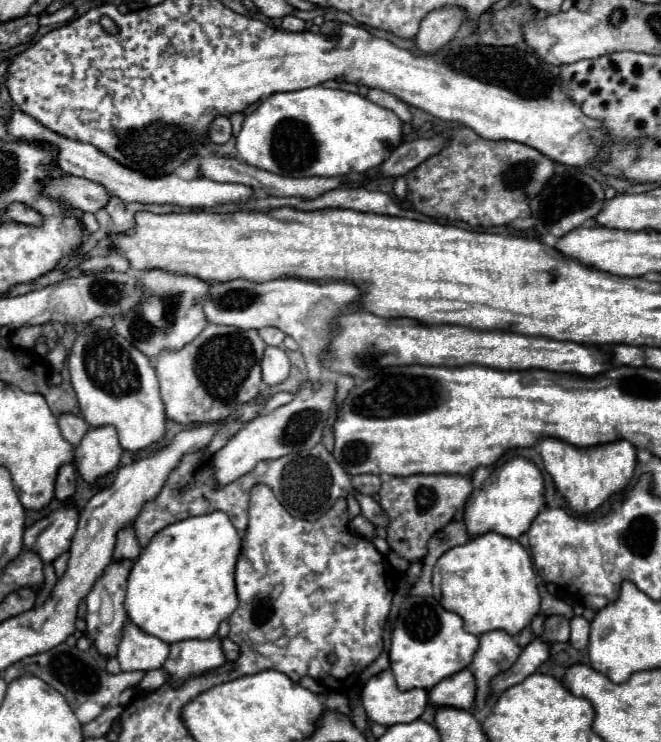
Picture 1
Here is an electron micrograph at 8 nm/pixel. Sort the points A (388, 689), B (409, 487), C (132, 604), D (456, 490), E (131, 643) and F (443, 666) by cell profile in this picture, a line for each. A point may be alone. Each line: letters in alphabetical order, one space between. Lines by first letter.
A
B D
C
E
F

